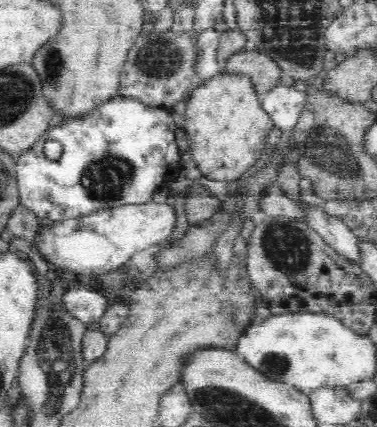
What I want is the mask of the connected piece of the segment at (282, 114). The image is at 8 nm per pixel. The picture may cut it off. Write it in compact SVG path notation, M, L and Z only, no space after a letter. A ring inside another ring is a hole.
M281 83L261 93L259 100L265 113L271 116L274 125L283 132L291 131L297 125L300 113L307 103L305 91Z

